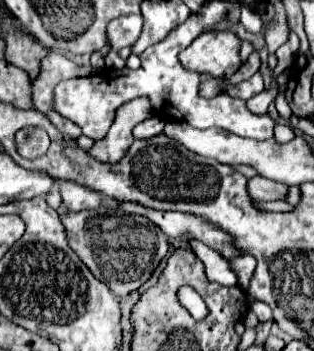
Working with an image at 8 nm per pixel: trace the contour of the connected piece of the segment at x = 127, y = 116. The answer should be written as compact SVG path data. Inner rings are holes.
M143 97L131 99L131 103L125 103L123 107L117 109L115 121L113 121L107 137L103 141L97 141L89 153L95 159L105 161L105 163L119 161L125 155L125 151L129 149L129 145L135 141L133 127L149 117L153 117L151 103L147 103L147 99L143 99Z

